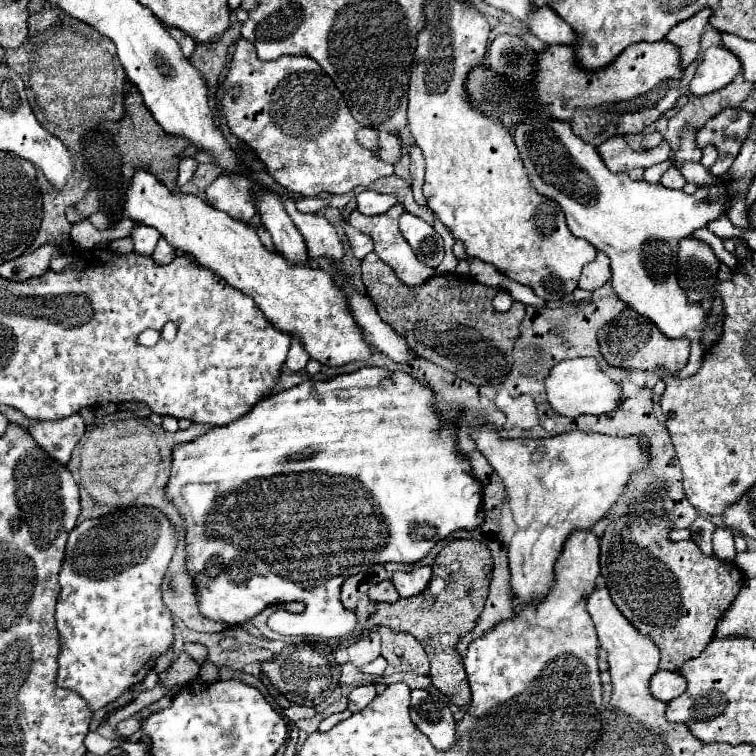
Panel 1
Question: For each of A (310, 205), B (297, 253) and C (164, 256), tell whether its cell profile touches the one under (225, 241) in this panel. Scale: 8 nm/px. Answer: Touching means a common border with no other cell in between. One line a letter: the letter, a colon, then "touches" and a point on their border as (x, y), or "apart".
A: apart
B: touches (286, 260)
C: touches (168, 242)

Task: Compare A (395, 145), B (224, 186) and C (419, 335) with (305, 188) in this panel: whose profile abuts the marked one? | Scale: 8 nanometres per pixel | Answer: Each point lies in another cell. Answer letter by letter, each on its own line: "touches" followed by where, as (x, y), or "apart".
A: touches (382, 159)
B: apart
C: apart

